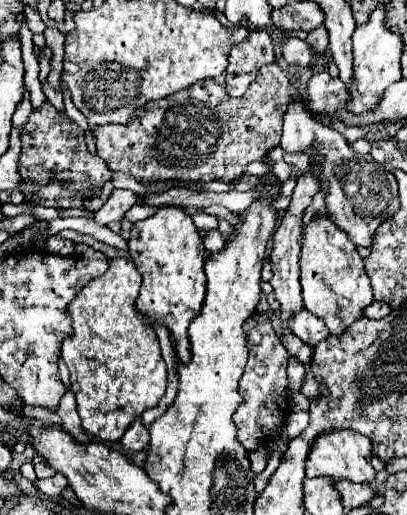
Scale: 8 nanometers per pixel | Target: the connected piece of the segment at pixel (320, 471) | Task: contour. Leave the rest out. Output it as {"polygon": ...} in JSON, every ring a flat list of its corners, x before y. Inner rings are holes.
{"polygon":[[331,429,325,435,321,433,321,437,317,437,317,441,313,441,313,447,309,449,305,473,307,477,327,475,333,481,351,479,357,483,371,483,375,479,375,469,371,467,371,441,355,429]]}

